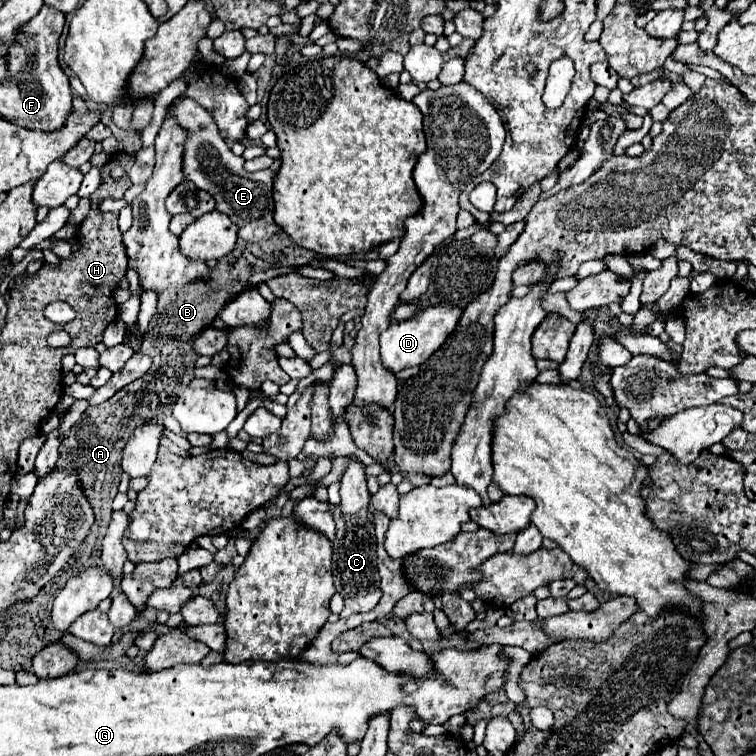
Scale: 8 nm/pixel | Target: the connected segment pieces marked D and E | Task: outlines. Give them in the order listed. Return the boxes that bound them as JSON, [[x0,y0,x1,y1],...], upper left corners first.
[[381,305,463,373],[169,97,279,243]]

